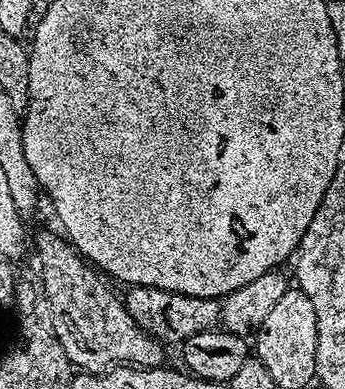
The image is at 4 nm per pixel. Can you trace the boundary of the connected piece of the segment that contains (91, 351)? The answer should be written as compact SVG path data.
M40 233L36 237L36 257L40 260L38 278L50 307L50 315L53 316L54 335L58 337L70 365L86 373L102 373L113 367L155 369L163 366L165 346L144 334L134 319L130 319L123 300L112 294L113 286L76 252L71 241L56 233Z

